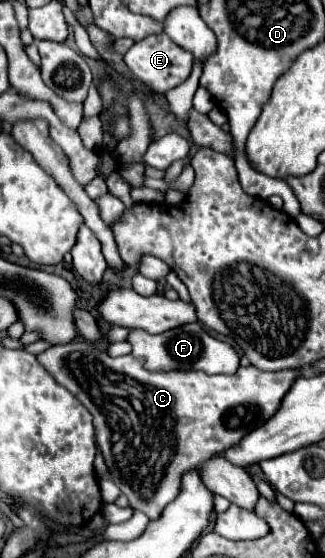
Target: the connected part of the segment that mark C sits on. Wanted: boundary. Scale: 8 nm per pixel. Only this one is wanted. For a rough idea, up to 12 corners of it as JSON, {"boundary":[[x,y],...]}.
{"boundary":[[85,340],[37,356],[93,414],[109,478],[157,520],[181,476],[299,370],[147,372]]}

